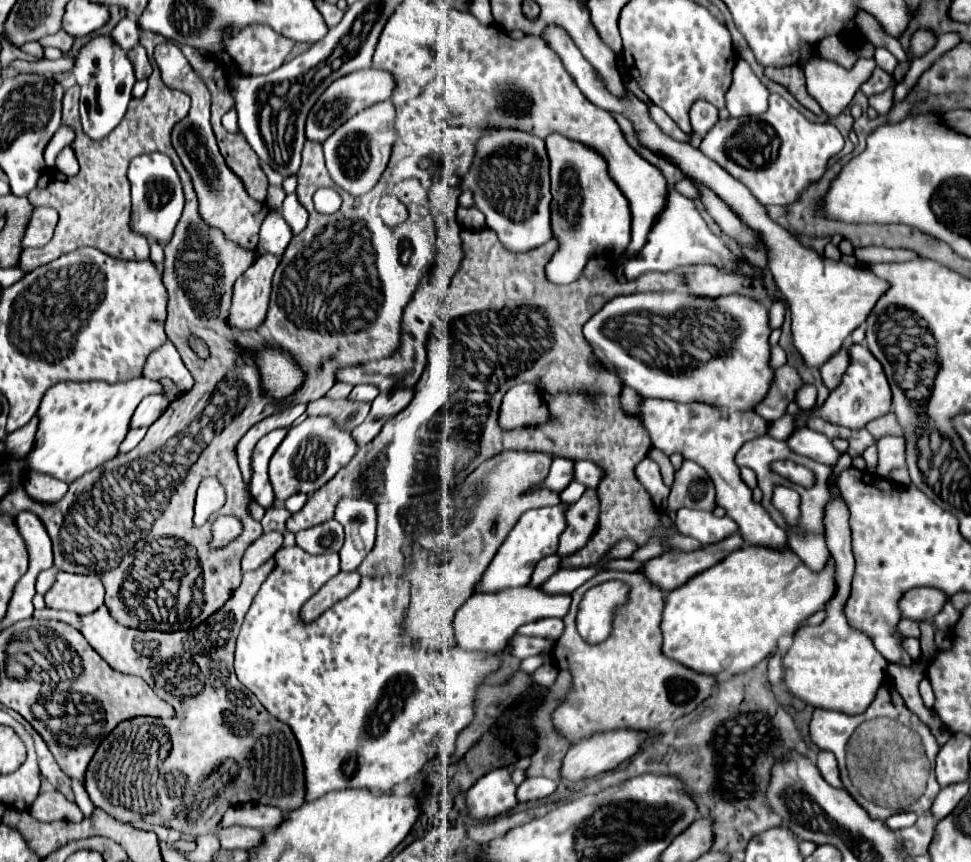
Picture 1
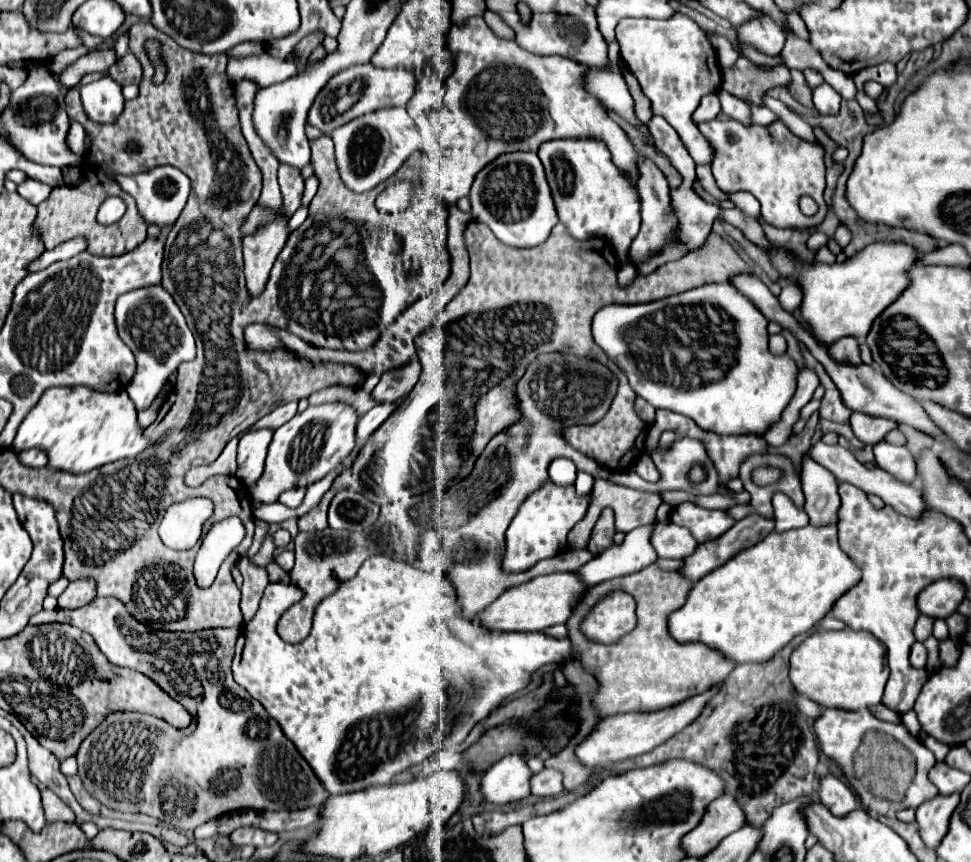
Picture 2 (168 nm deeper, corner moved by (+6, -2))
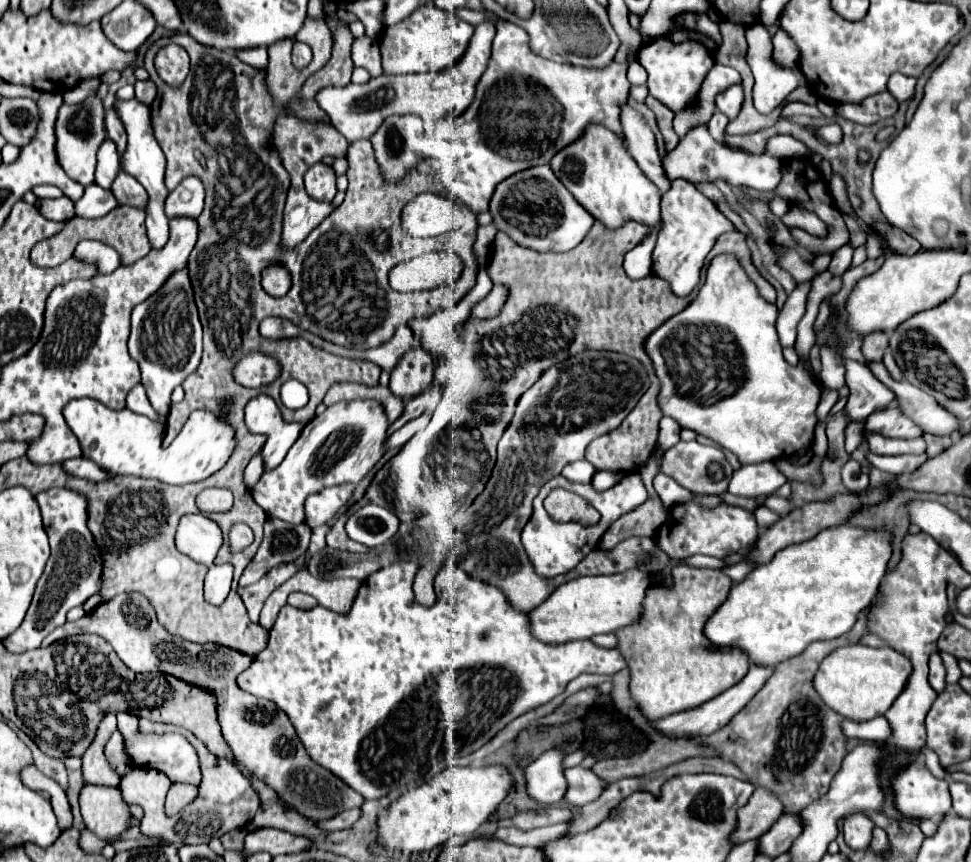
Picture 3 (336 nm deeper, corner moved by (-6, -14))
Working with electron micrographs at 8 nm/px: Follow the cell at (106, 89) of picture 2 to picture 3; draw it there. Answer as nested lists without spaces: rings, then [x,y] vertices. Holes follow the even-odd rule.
[[[108,110],[106,112],[106,130],[108,130],[108,138],[116,144],[116,150],[118,150],[118,156],[120,156],[120,162],[122,162],[122,156],[124,156],[124,150],[126,150],[126,130],[120,122],[120,118],[116,116],[114,110]]]

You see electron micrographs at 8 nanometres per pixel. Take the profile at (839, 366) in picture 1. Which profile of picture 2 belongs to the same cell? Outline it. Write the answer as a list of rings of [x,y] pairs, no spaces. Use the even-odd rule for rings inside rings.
[[[852,336],[840,338],[838,344],[834,342],[834,344],[828,348],[828,354],[832,354],[832,358],[836,358],[838,362],[844,362],[844,364],[850,364],[850,366],[862,364],[862,360],[860,360],[860,350],[858,350],[858,342],[856,342],[856,338],[852,338]]]

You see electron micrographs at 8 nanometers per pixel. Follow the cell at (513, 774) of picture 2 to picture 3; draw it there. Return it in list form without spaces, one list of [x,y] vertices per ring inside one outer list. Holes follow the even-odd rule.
[[[552,748],[526,768],[528,794],[532,798],[536,798],[542,804],[558,804],[564,798],[564,758],[566,754],[562,750]]]

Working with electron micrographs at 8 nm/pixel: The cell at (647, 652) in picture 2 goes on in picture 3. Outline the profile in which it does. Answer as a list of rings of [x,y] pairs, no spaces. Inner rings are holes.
[[[682,566],[674,568],[676,580],[674,580],[672,588],[664,588],[664,586],[648,588],[646,600],[644,600],[644,618],[638,624],[616,632],[618,648],[622,652],[628,652],[628,666],[632,672],[632,682],[630,682],[632,698],[636,700],[636,704],[640,706],[644,716],[650,720],[664,718],[664,716],[670,716],[670,714],[676,714],[676,712],[682,712],[688,708],[696,708],[696,706],[716,698],[718,694],[722,694],[724,690],[728,690],[730,686],[740,682],[750,668],[748,654],[744,654],[744,650],[732,650],[726,646],[714,648],[714,646],[710,646],[708,638],[704,636],[704,626],[706,626],[708,618],[728,598],[728,590],[732,588],[730,576],[722,574],[720,570],[690,566],[690,576],[686,574],[680,578],[680,570],[684,570],[684,568]]]

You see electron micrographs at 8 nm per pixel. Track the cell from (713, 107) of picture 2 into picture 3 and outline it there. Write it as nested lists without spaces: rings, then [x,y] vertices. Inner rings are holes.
[[[742,84],[730,86],[728,90],[724,90],[722,94],[716,96],[716,108],[718,108],[722,114],[726,114],[730,120],[738,116],[740,108],[742,108],[742,102],[744,102]]]

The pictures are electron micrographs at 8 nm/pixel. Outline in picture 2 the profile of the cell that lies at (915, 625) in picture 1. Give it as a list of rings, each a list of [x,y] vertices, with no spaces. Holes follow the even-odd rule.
[[[920,616],[920,618],[916,620],[914,636],[916,636],[918,642],[924,642],[924,640],[932,634],[932,622],[934,622],[934,618],[930,618],[930,616]]]

